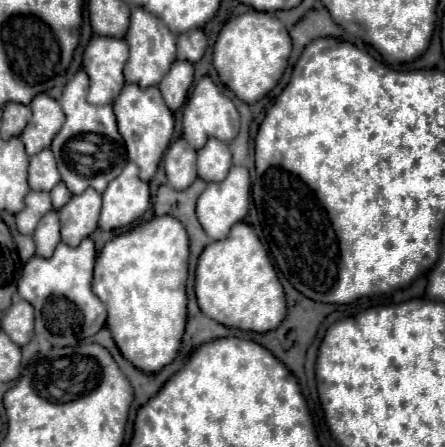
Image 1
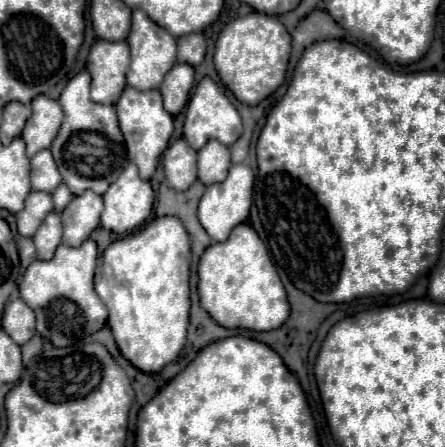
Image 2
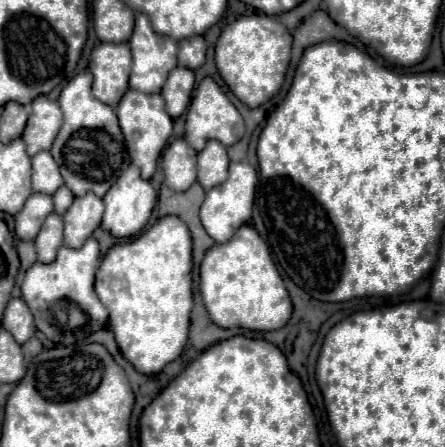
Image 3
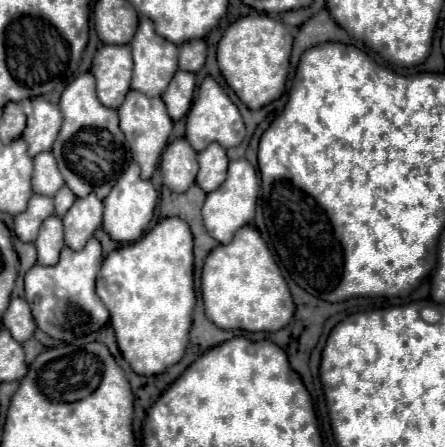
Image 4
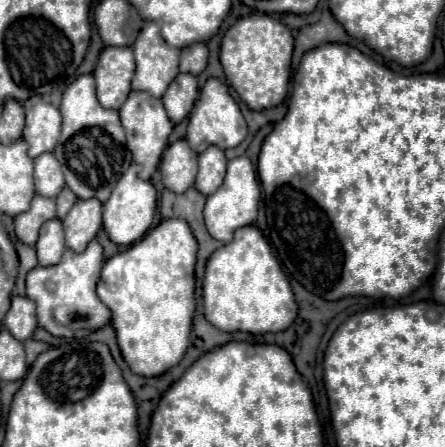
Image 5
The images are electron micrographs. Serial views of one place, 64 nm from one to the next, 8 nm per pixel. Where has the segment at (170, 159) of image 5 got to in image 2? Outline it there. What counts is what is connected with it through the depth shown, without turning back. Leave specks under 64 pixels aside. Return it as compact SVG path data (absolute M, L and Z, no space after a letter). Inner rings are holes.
M178 138L164 152L162 166L170 188L188 190L196 180L196 150L184 138Z

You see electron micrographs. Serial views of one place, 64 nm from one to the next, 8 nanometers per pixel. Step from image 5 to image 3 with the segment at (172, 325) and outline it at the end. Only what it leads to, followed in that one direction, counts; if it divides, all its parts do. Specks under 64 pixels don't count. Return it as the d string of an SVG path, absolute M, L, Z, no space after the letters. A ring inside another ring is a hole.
M164 216L138 238L112 246L98 272L96 294L110 312L110 328L116 336L122 356L142 374L158 374L168 362L174 362L188 340L190 312L192 312L192 238L186 224L178 216Z

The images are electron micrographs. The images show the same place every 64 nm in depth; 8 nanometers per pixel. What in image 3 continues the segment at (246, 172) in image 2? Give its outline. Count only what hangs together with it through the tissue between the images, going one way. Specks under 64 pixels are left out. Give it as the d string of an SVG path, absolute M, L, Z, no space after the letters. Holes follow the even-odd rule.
M232 162L226 182L222 182L206 192L206 198L200 208L200 220L202 220L202 226L206 228L206 232L216 242L228 242L232 238L232 232L236 232L236 228L246 224L246 220L250 220L256 182L258 182L258 174L248 162Z

